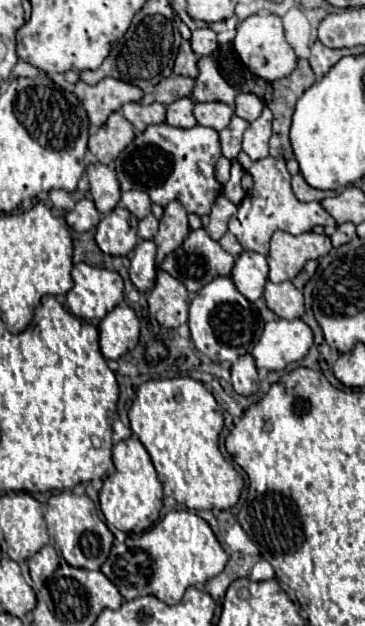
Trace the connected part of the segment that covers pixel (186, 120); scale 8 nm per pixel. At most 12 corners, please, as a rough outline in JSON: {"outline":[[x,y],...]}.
{"outline":[[178,98],[166,106],[166,124],[196,126],[194,102]]}

